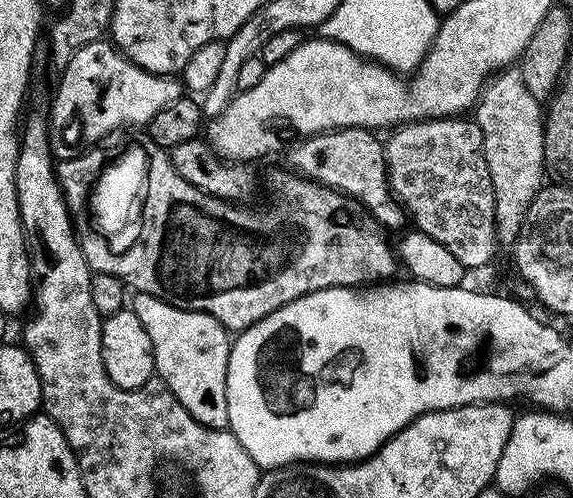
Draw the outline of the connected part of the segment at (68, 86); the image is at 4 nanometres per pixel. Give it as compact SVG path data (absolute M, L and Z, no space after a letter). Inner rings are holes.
M110 40L90 41L85 47L81 47L69 59L69 63L58 74L59 86L55 89L55 98L51 101L49 108L49 125L52 130L58 131L63 129L71 120L74 119L75 113L79 116L79 121L83 124L83 137L87 143L99 143L102 137L110 135L114 129L119 129L122 125L139 125L145 127L169 103L177 103L179 97L184 96L182 80L175 77L162 77L153 75L137 63L130 61L124 53L120 53Z

